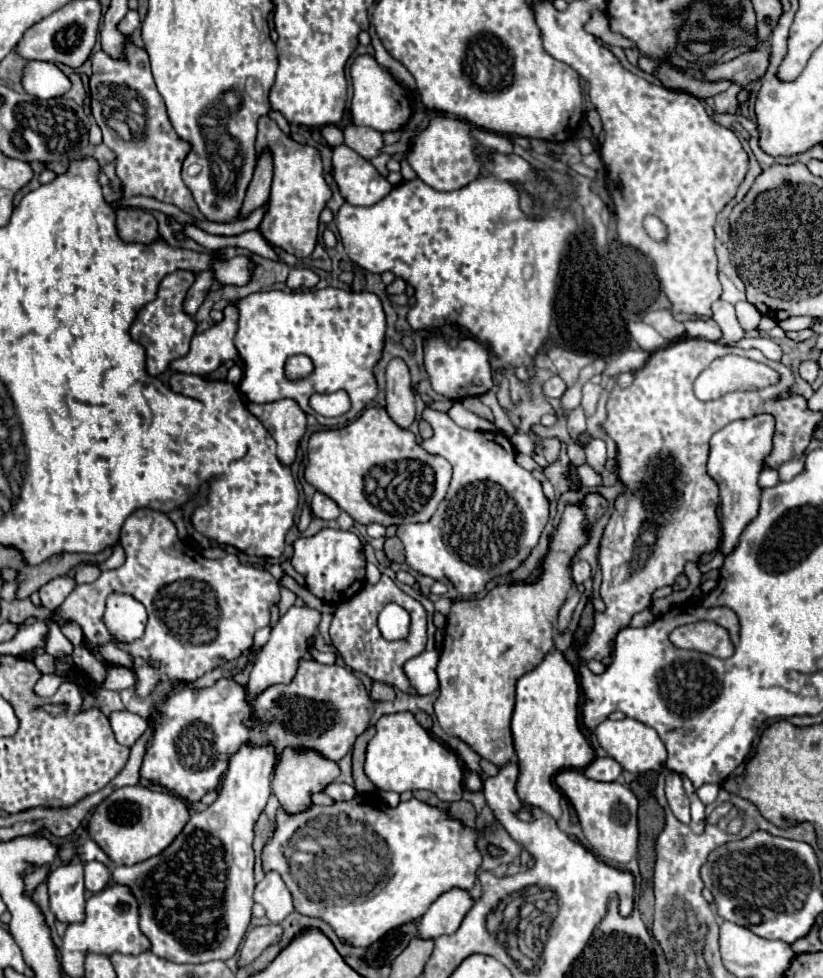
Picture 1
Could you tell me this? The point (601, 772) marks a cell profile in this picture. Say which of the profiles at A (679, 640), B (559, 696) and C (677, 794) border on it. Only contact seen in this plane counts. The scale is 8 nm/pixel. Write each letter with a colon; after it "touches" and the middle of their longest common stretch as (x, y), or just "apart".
A: apart
B: touches (588, 763)
C: apart

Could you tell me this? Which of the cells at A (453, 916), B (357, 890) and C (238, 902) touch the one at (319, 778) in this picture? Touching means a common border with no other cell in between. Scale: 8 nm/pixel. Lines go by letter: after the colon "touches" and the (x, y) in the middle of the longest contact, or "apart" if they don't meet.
A: apart
B: touches (296, 813)
C: touches (271, 780)

